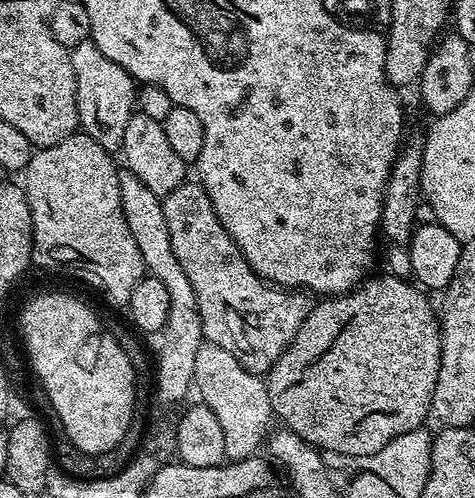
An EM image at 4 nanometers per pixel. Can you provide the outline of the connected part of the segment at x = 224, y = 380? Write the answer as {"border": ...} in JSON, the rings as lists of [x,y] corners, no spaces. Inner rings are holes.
{"border":[[[202,341],[194,364],[195,375],[193,384],[196,393],[198,392],[200,402],[207,405],[215,412],[219,421],[219,427],[223,430],[224,451],[228,460],[241,461],[243,458],[254,456],[257,447],[264,442],[268,434],[267,427],[273,421],[273,408],[270,407],[270,395],[266,380],[256,373],[247,371],[242,364],[229,351],[213,344],[210,341]]]}

